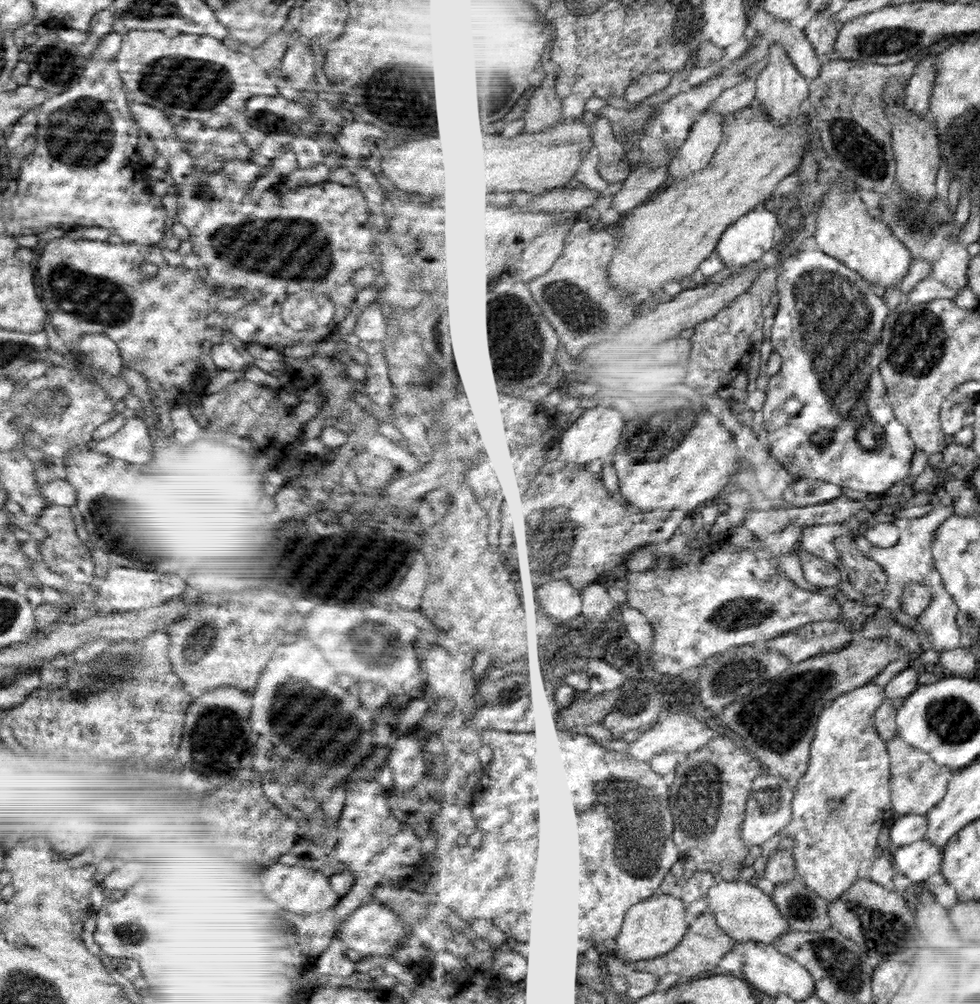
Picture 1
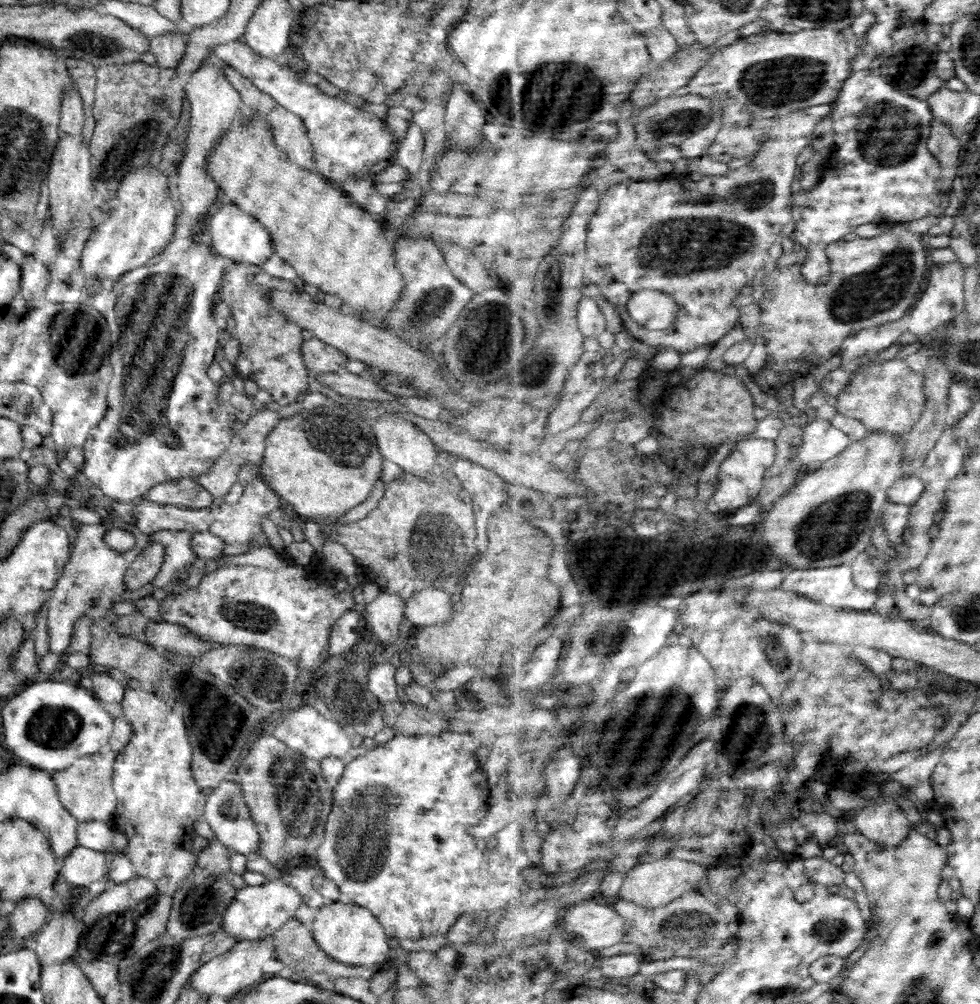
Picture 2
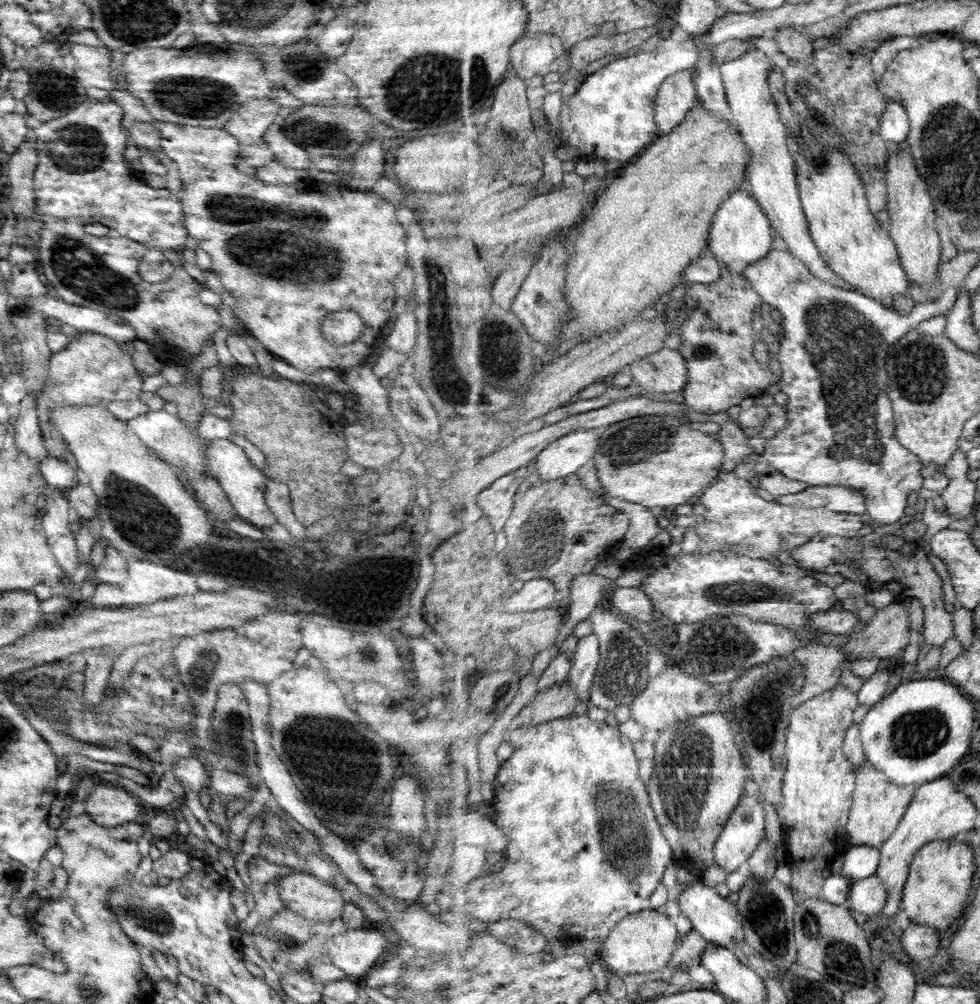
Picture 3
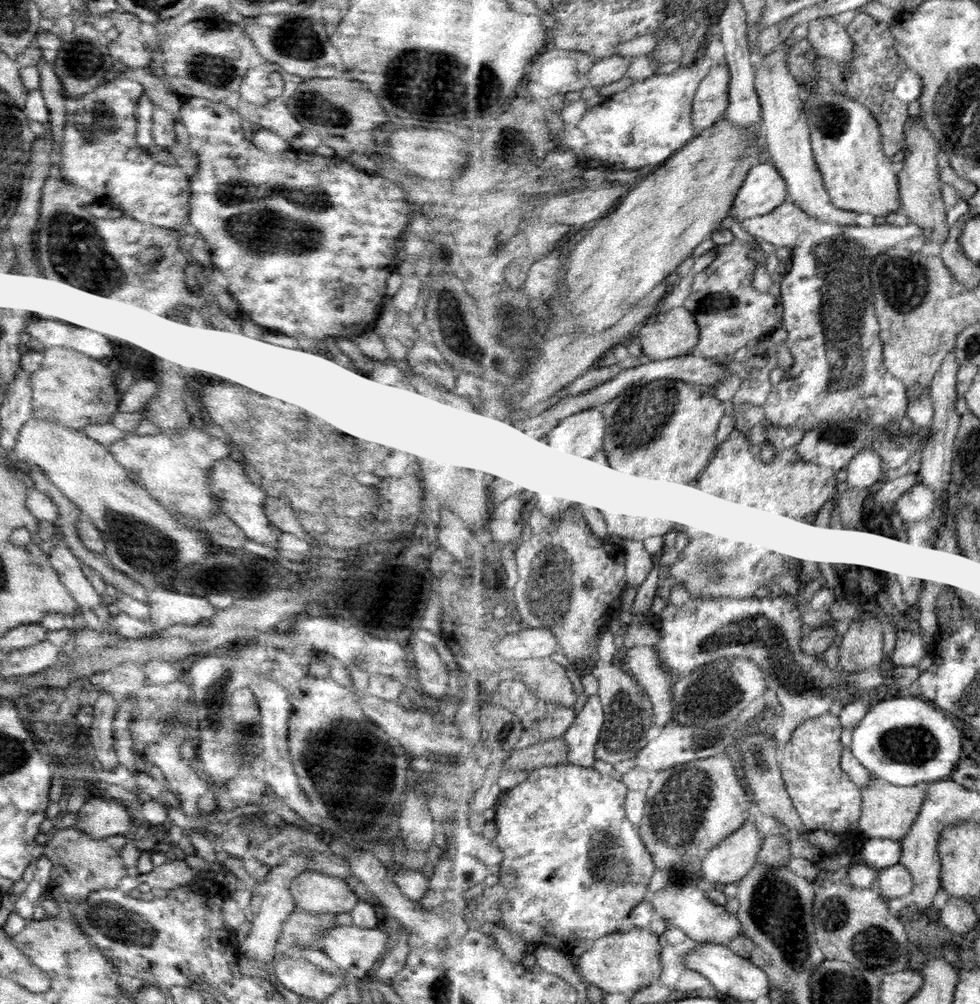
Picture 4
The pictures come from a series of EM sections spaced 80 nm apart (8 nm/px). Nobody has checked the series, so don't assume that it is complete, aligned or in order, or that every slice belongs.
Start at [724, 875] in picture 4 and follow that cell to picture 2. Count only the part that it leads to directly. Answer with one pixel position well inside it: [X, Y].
[226, 816]

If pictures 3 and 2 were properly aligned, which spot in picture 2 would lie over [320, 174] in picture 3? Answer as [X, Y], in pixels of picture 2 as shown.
[670, 163]

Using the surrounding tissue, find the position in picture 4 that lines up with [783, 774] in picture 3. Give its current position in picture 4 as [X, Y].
[783, 790]

